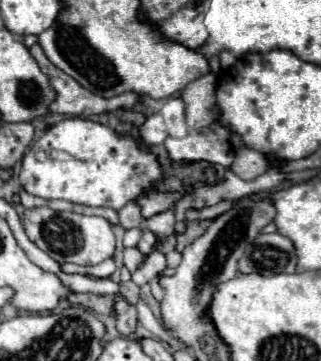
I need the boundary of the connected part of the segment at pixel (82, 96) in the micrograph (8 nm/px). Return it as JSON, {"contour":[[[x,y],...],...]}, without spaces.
{"contour":[[[38,44],[30,48],[30,54],[38,62],[40,70],[52,80],[52,86],[58,92],[56,104],[52,104],[52,112],[68,114],[68,116],[92,116],[92,114],[110,113],[117,109],[128,109],[139,102],[140,96],[134,93],[121,94],[114,98],[102,98],[92,96],[86,88],[80,88],[76,80],[72,80],[68,74],[64,74],[60,68],[56,68],[42,52]]]}

